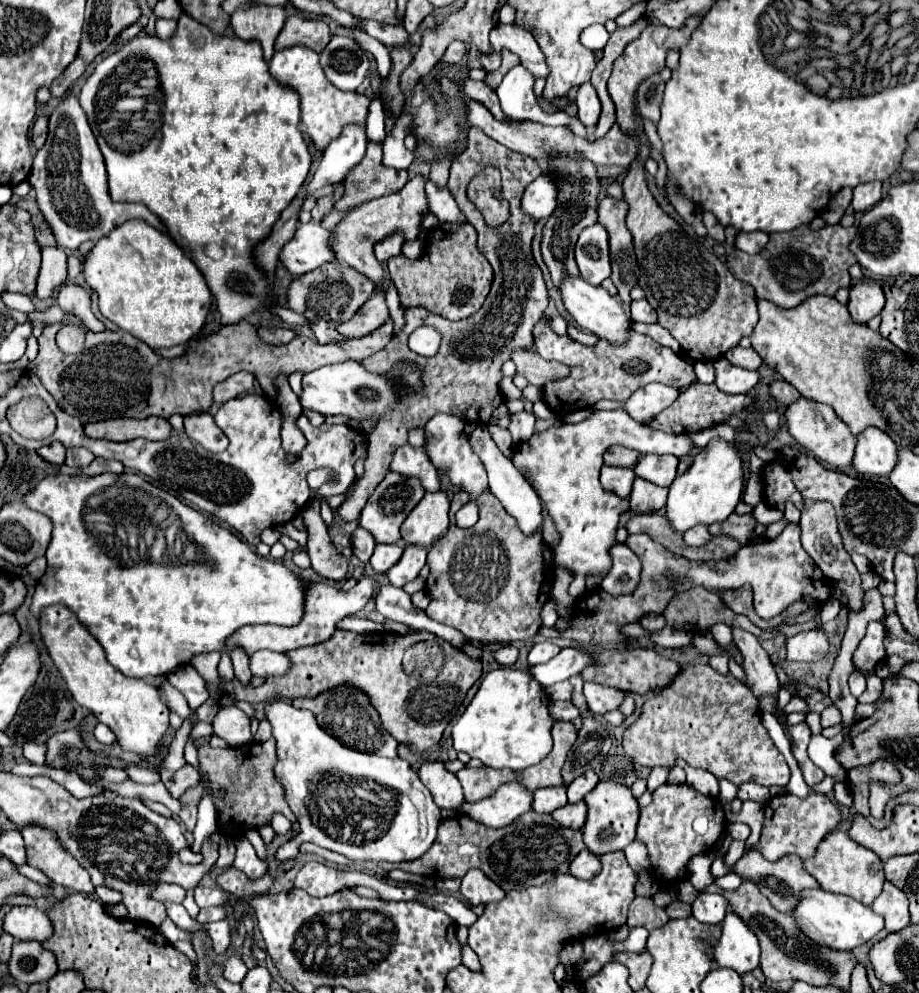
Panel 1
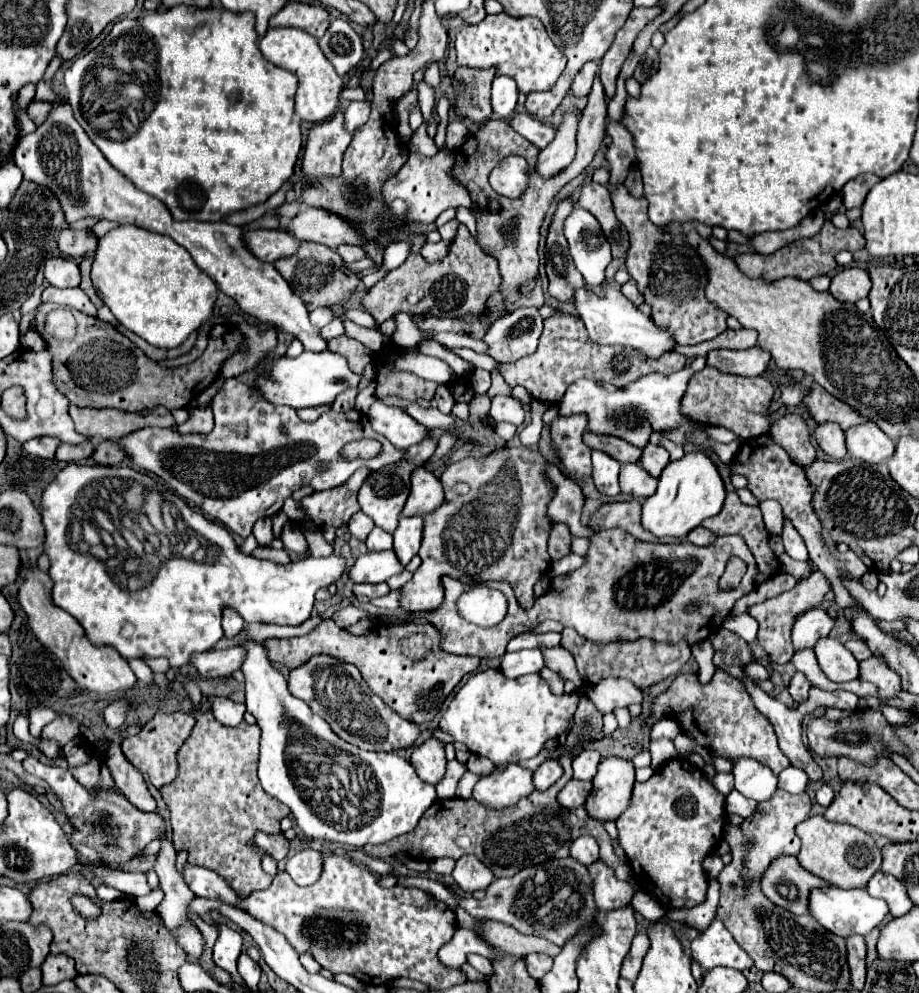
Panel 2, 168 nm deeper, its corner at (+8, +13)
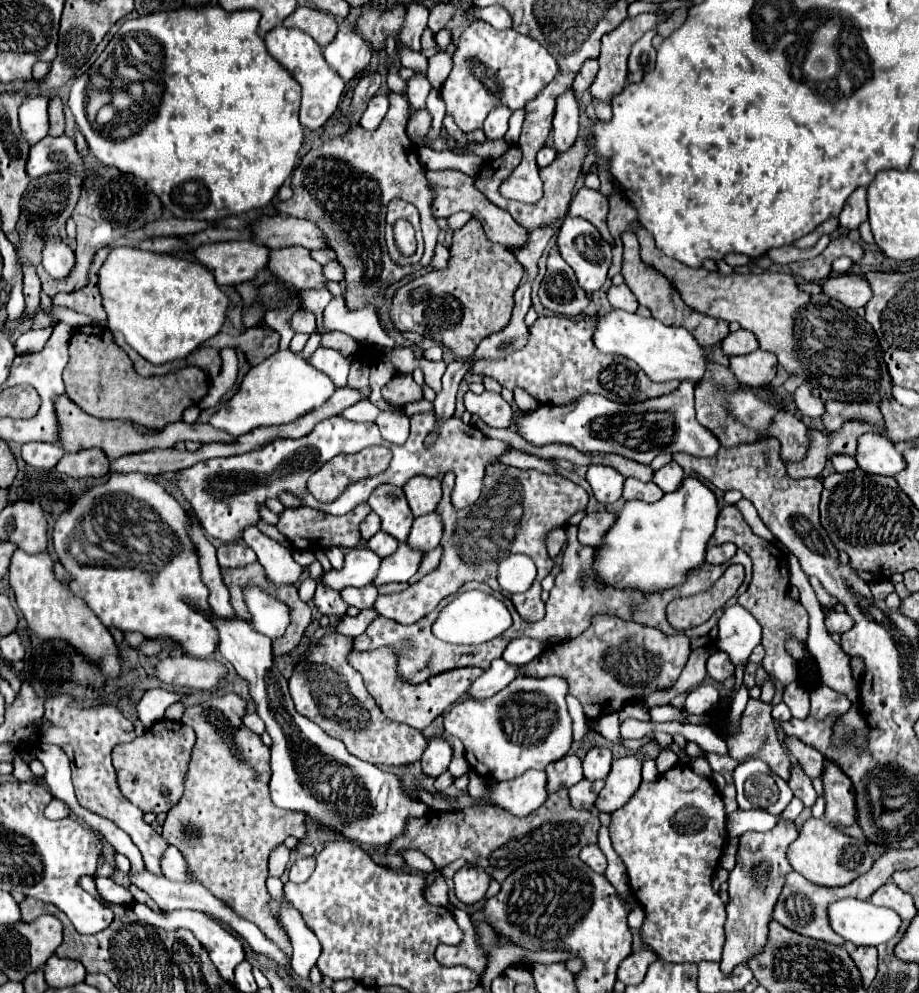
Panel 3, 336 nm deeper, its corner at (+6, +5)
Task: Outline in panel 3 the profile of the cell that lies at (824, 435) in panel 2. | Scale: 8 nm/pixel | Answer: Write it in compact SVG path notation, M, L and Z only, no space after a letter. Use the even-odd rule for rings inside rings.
M837 456L837 458L831 458L831 462L833 462L833 468L835 468L835 472L851 472L851 470L855 470L857 468L857 462L855 462L855 458L845 458L845 456Z

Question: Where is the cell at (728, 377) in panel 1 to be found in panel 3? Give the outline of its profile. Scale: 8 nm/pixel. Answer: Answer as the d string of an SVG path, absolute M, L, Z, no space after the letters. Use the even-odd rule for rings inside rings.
M755 350L745 356L731 358L731 372L741 384L751 387L769 383L777 374L777 358L773 352Z

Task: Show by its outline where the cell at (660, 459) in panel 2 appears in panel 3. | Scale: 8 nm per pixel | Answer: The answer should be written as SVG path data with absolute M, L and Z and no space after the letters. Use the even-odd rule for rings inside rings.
M669 462L667 466L663 466L661 470L657 470L653 474L653 482L663 490L663 492L675 492L677 486L681 486L685 478L683 468L677 462Z

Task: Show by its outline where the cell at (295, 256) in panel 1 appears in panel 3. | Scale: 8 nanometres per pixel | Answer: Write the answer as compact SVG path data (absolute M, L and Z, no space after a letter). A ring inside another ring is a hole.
M243 240L243 242L215 242L215 244L201 244L199 248L195 248L193 256L215 274L215 280L219 286L233 286L233 284L251 280L261 268L267 266L269 248L265 248L257 242L247 242L247 240Z

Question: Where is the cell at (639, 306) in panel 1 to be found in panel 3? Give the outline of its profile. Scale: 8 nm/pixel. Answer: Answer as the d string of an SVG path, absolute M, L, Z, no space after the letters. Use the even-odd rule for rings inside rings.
M621 284L621 286L611 286L609 288L609 292L607 292L607 300L609 300L609 304L613 306L613 308L617 308L617 310L627 310L627 312L635 312L637 310L637 300L635 300L635 296L633 296L633 292L625 286L625 284Z

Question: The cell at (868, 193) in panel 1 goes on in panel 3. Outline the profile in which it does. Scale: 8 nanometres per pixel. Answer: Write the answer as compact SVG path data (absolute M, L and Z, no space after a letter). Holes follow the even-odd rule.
M857 188L849 196L843 212L839 214L839 228L855 230L865 220L867 220L867 192L865 192L865 188Z

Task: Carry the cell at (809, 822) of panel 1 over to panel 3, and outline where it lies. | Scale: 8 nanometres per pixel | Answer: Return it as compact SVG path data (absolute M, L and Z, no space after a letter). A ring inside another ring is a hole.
M779 822L769 832L745 832L741 836L737 866L729 874L729 904L725 934L727 942L723 946L721 972L731 974L735 966L747 964L753 956L761 954L769 940L769 922L773 920L773 908L785 884L785 876L793 870L785 858L787 846L797 838L797 828L793 822Z

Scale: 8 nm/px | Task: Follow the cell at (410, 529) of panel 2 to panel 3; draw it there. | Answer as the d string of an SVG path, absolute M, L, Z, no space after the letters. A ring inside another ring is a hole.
M431 512L415 518L407 542L409 546L417 546L419 550L429 552L441 542L441 536L443 536L443 520L437 512Z

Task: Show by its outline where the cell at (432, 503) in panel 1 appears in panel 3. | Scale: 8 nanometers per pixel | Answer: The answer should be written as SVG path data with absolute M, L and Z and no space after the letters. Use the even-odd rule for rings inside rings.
M413 476L403 486L403 492L409 502L411 512L415 516L423 516L437 508L439 500L441 500L441 482L437 478L429 478L429 476Z

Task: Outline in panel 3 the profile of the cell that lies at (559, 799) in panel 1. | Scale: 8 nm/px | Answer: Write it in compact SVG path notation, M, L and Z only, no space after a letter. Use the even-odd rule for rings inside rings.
M567 754L559 762L551 762L547 768L547 790L557 792L561 788L571 788L583 778L581 760L575 754Z

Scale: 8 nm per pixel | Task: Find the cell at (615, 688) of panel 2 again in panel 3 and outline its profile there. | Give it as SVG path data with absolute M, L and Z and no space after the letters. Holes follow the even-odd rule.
M673 704L649 708L649 714L651 714L653 722L679 722L679 724L685 724L685 716L683 716L681 708L675 708Z

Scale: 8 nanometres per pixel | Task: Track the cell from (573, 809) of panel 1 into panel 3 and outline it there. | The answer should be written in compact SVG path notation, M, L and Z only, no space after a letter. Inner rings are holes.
M583 778L581 782L577 782L575 786L569 788L569 798L571 798L573 806L591 810L599 792L601 792L601 788L603 788L603 780L593 780L591 782L591 780Z

